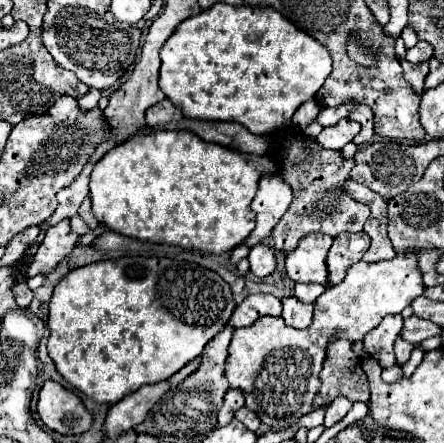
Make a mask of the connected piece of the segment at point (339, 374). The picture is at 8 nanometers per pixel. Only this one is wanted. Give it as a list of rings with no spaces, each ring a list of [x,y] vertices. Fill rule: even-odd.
[[[345,339],[329,342],[327,359],[321,371],[321,389],[315,397],[313,407],[331,403],[335,397],[343,395],[351,401],[369,401],[367,375],[359,365],[359,357],[353,355],[351,343]]]

